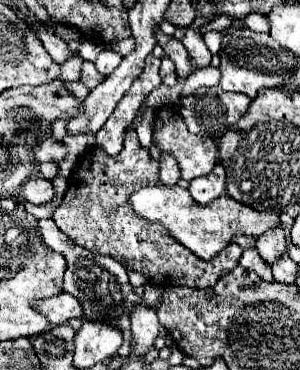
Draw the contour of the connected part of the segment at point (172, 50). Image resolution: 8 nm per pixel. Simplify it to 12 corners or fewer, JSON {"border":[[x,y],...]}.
{"border":[[156,31],[156,43],[176,65],[176,73],[192,73],[188,53],[180,39]]}

